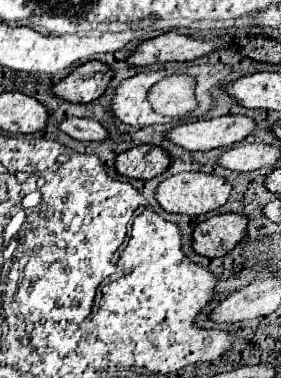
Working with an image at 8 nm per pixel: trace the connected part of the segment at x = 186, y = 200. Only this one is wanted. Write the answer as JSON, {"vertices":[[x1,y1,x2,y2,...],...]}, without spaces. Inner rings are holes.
{"vertices":[[200,171,178,173,156,187,156,201,166,213,202,215,222,207,230,195,230,183]]}

